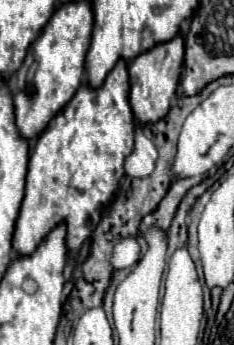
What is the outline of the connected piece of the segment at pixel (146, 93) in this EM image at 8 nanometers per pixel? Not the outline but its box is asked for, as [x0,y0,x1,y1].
[129,34,185,126]

